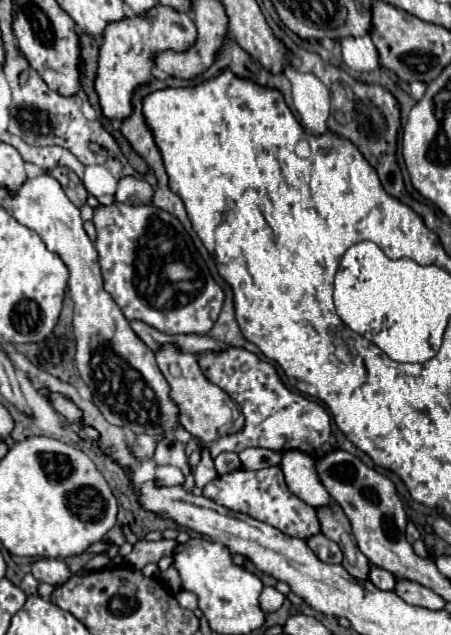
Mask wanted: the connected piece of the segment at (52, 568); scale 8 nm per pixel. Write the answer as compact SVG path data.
M39 559L31 565L31 573L37 581L49 583L55 587L65 585L69 581L69 577L73 575L69 565L63 559Z

